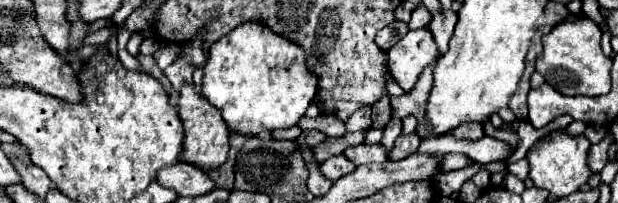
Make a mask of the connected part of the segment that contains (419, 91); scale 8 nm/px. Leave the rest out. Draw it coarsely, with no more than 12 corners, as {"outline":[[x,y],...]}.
{"outline":[[432,66],[414,90],[392,96],[392,116],[416,116],[424,138],[424,100],[432,88]]}

